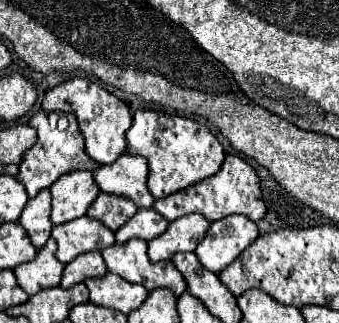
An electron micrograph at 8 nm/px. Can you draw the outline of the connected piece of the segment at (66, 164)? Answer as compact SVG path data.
M39 110L37 114L31 116L29 124L37 130L37 144L25 152L19 164L19 174L17 174L17 180L25 186L29 198L37 196L39 190L49 188L61 174L67 174L73 170L95 170L99 166L85 152L85 140L77 126L75 114Z

